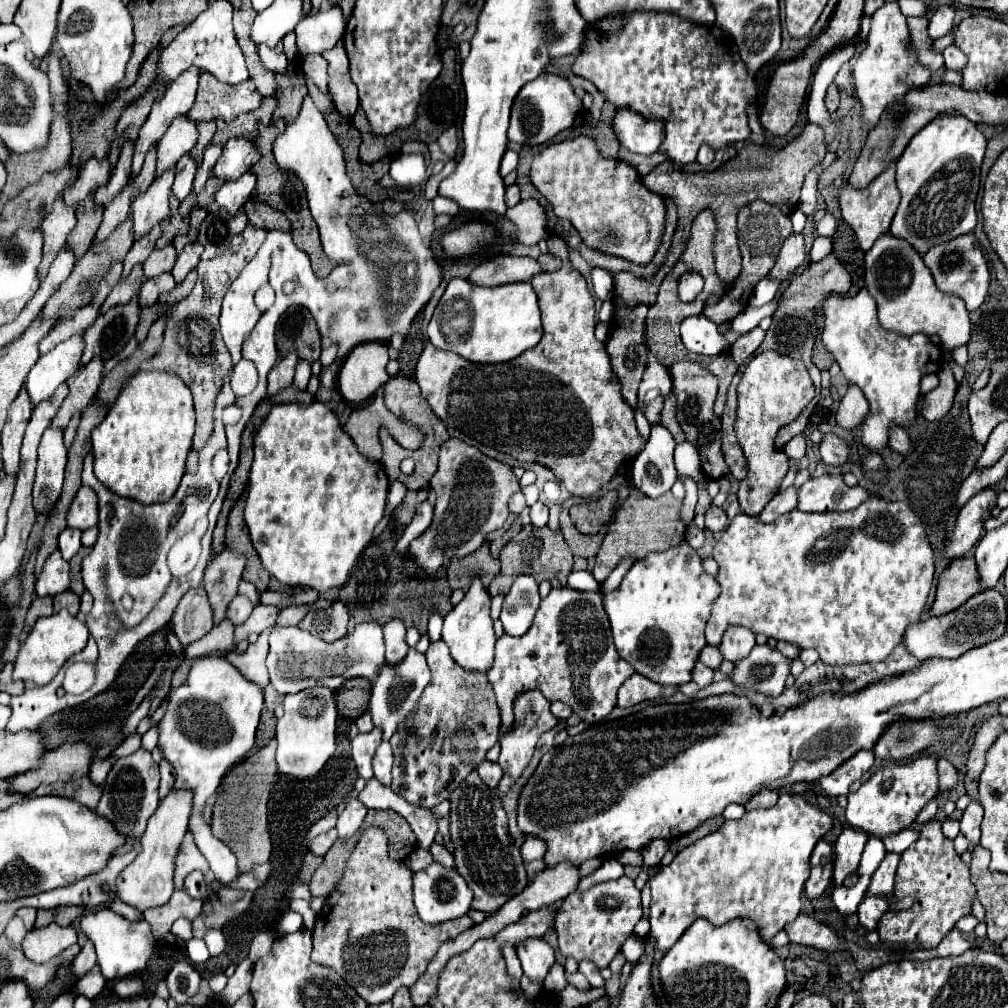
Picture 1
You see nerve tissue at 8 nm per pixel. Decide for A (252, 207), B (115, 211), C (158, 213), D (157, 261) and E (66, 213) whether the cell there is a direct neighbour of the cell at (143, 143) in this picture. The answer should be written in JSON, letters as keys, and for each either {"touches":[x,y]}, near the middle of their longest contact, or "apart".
{"A":"apart","B":{"touches":[143,162]},"C":"apart","D":"apart","E":"apart"}

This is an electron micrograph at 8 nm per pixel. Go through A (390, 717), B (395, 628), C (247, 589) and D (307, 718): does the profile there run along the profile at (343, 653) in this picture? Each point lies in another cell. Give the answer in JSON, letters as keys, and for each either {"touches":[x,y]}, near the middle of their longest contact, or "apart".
{"A":{"touches":[377,670]},"B":{"touches":[384,643]},"C":"apart","D":{"touches":[311,687]}}

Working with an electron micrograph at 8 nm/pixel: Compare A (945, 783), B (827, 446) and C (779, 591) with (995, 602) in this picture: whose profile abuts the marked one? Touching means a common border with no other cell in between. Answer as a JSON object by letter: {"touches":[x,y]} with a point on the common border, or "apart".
{"A":"apart","B":"apart","C":{"touches":[907,630]}}

